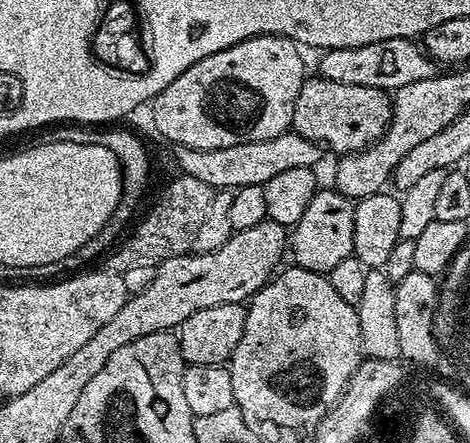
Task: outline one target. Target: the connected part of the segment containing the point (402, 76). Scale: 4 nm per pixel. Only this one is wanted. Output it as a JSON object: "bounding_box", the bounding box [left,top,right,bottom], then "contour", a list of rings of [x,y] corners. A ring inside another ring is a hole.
{"bounding_box":[318,37,433,91],"contour":[[[410,37],[381,39],[377,43],[365,43],[365,47],[341,47],[328,49],[319,61],[318,76],[333,83],[349,83],[349,87],[373,87],[394,91],[408,83],[421,83],[421,79],[433,76],[433,62],[422,44]]]}

